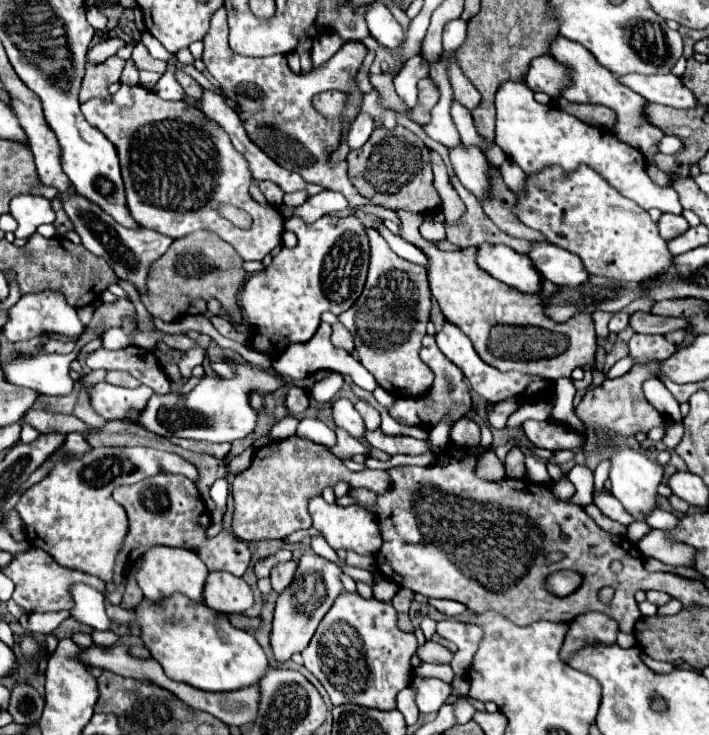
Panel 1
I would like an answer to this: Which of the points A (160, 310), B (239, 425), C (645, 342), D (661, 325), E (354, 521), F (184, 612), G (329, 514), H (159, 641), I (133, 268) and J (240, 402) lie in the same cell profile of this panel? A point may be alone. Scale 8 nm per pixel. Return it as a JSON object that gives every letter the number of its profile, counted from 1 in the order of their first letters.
{"A":1,"B":2,"C":3,"D":4,"E":5,"F":6,"G":5,"H":6,"I":7,"J":2}

